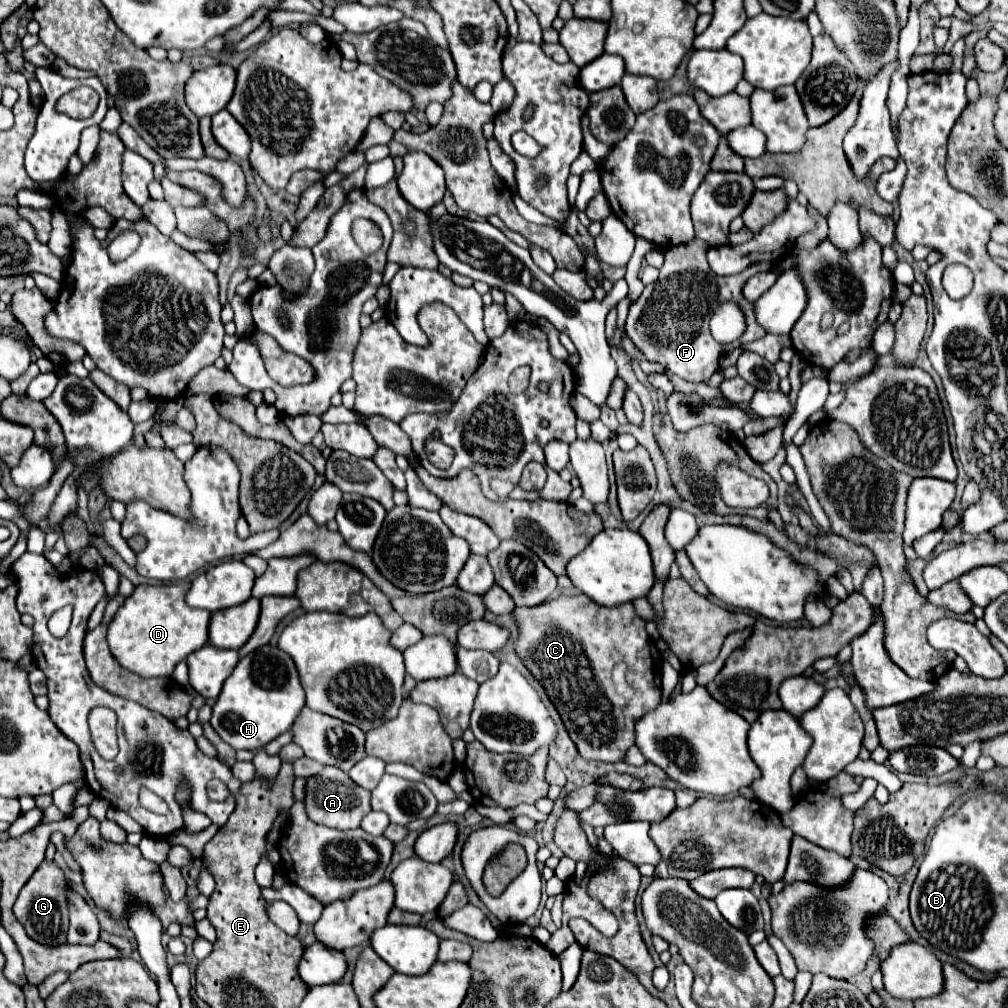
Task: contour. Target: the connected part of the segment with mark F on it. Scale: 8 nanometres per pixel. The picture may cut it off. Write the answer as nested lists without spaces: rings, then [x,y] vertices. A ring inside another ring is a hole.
[[[692,240],[688,244],[680,244],[674,248],[666,250],[666,260],[664,266],[660,268],[660,280],[652,286],[648,284],[640,298],[630,306],[628,320],[626,320],[626,334],[636,342],[646,342],[646,350],[652,352],[652,348],[658,350],[660,346],[660,360],[650,360],[662,364],[668,372],[688,380],[688,382],[708,382],[718,370],[720,370],[720,356],[724,352],[734,350],[736,346],[754,342],[766,332],[756,324],[752,302],[748,302],[742,296],[742,286],[746,280],[758,272],[768,272],[770,264],[768,262],[758,262],[748,266],[744,272],[734,274],[734,276],[718,276],[710,270],[706,262],[706,242]],[[720,302],[736,302],[740,310],[744,310],[746,316],[746,330],[744,334],[732,342],[732,344],[718,344],[710,330],[708,322],[720,306]]]

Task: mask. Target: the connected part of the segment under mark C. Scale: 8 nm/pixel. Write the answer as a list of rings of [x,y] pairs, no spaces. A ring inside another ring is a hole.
[[[578,594],[578,596],[558,596],[532,608],[516,608],[512,616],[518,626],[518,640],[514,642],[514,650],[524,662],[524,666],[530,670],[530,674],[544,686],[572,742],[576,744],[578,754],[584,760],[600,760],[600,762],[622,760],[624,752],[634,744],[634,722],[660,704],[662,654],[652,642],[652,638],[646,634],[644,628],[646,622],[636,614],[634,606],[620,604],[614,608],[604,608],[594,604],[584,594]],[[618,662],[628,664],[626,680],[634,686],[634,696],[630,700],[622,698],[614,690],[612,670]]]

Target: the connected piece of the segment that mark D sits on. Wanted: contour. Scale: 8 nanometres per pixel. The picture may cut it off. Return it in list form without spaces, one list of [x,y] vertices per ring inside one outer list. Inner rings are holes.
[[[190,582],[140,584],[124,600],[106,634],[110,652],[124,670],[144,678],[172,676],[178,662],[208,642],[210,612],[190,608],[184,602],[188,588]]]

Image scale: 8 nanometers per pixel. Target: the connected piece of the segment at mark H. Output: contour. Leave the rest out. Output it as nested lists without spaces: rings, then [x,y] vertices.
[[[266,644],[242,658],[236,670],[228,676],[212,708],[210,724],[234,750],[254,752],[284,734],[292,726],[304,702],[304,690],[300,686],[294,662],[280,648]]]

